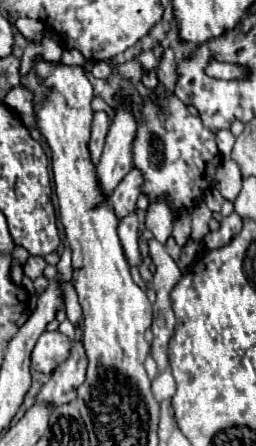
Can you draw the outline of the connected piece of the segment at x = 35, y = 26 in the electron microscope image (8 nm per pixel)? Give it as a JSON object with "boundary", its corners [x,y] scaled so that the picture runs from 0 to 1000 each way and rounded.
{"boundary":[[[86,38],[63,45],[63,63],[105,90],[152,90],[176,74],[176,56],[156,45]]]}

